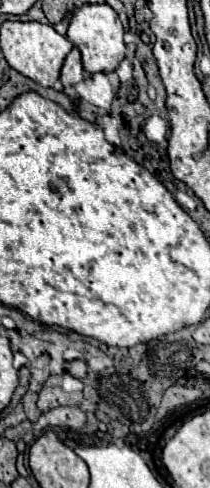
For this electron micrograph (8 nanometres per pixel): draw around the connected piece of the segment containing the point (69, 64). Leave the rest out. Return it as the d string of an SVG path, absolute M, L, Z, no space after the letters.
M77 47L71 49L71 53L67 55L65 63L63 63L63 69L61 69L61 81L65 85L65 93L77 101L77 91L75 91L75 85L79 81L85 79L85 69L81 65L81 53Z

